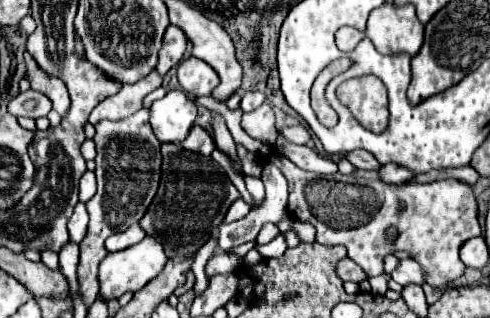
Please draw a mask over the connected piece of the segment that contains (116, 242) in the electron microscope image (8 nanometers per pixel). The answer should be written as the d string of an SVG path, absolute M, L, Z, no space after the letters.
M132 225L130 229L122 231L122 233L114 233L112 237L106 239L106 249L108 253L114 253L114 251L122 251L122 249L128 249L136 243L140 243L142 239L146 237L146 233L140 229L140 225Z

